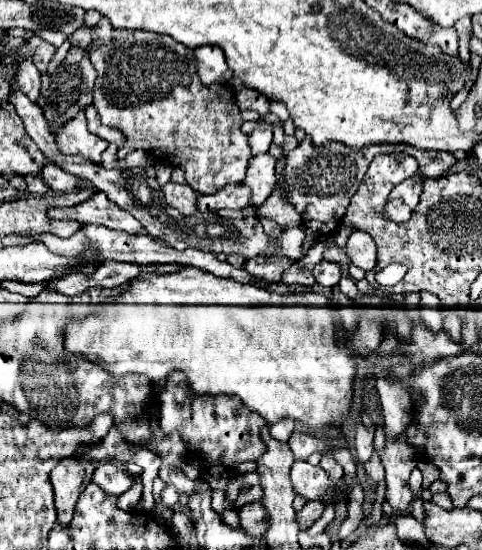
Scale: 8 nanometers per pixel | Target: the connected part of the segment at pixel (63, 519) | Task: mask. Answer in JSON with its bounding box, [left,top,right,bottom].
[50,458,88,526]

